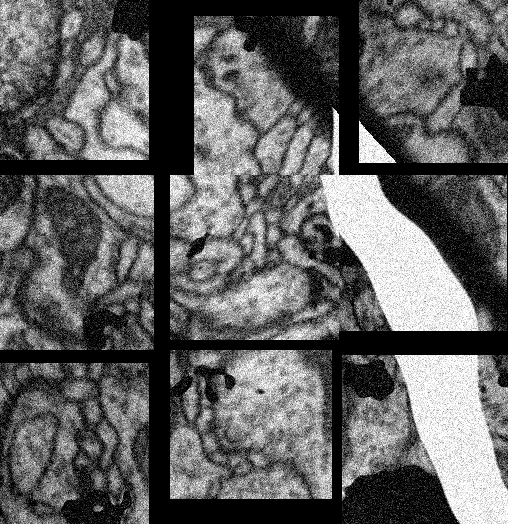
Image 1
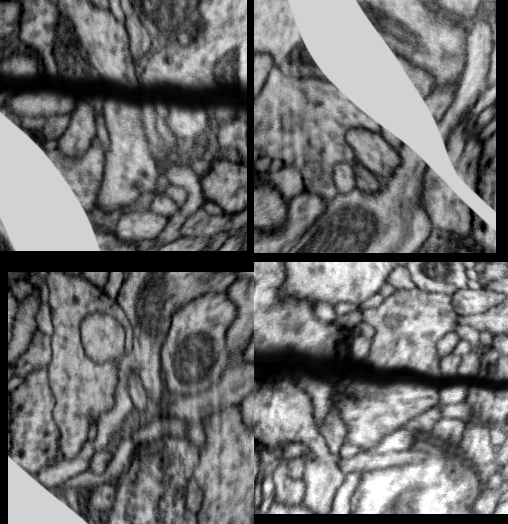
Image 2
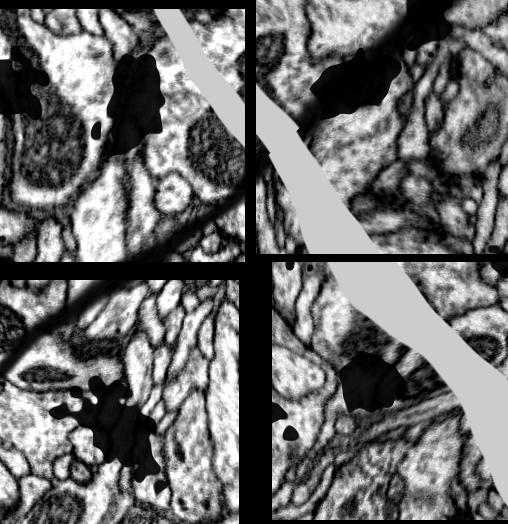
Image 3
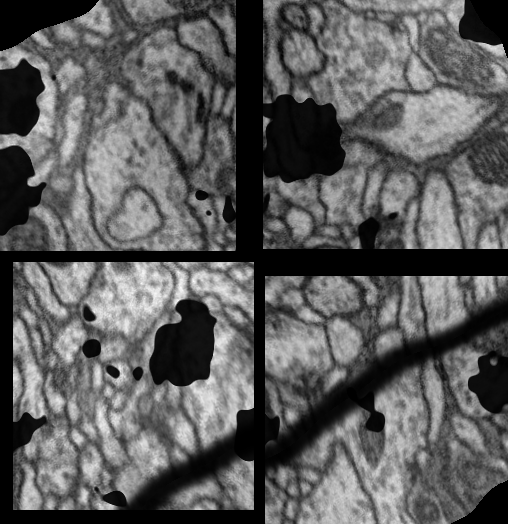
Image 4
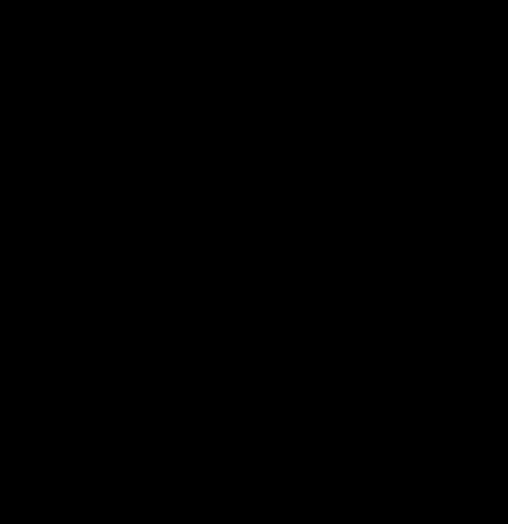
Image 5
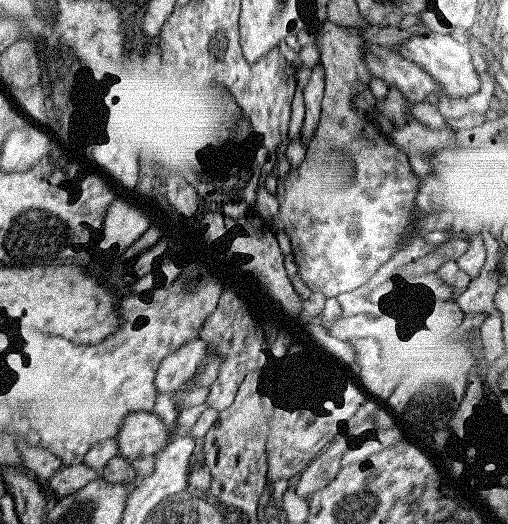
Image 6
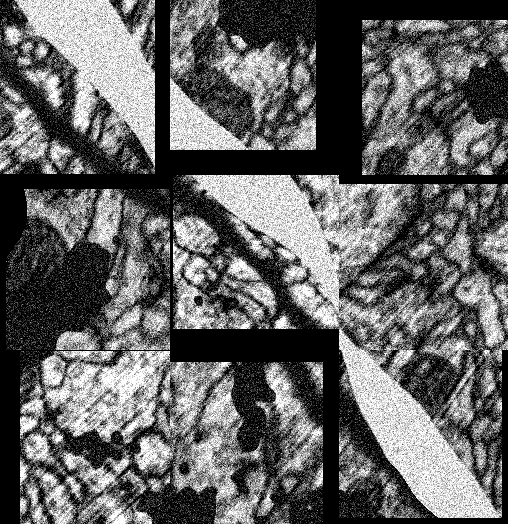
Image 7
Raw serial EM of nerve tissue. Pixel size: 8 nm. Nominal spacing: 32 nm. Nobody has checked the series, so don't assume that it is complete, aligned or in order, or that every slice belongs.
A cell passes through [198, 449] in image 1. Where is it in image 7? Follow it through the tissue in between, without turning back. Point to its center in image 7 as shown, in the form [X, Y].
[360, 205]

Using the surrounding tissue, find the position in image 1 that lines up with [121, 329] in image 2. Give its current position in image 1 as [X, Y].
[109, 200]

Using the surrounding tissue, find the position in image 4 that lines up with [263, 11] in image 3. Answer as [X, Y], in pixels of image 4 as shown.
[390, 474]

